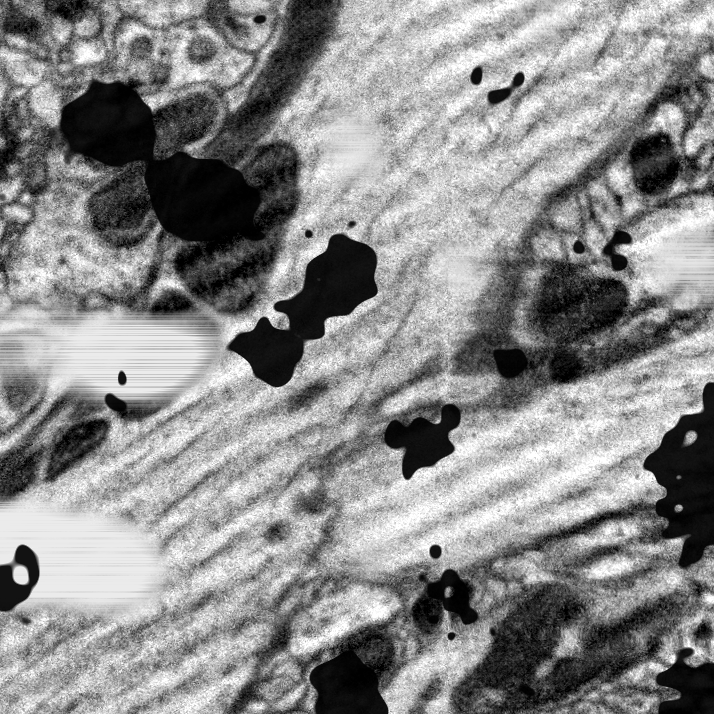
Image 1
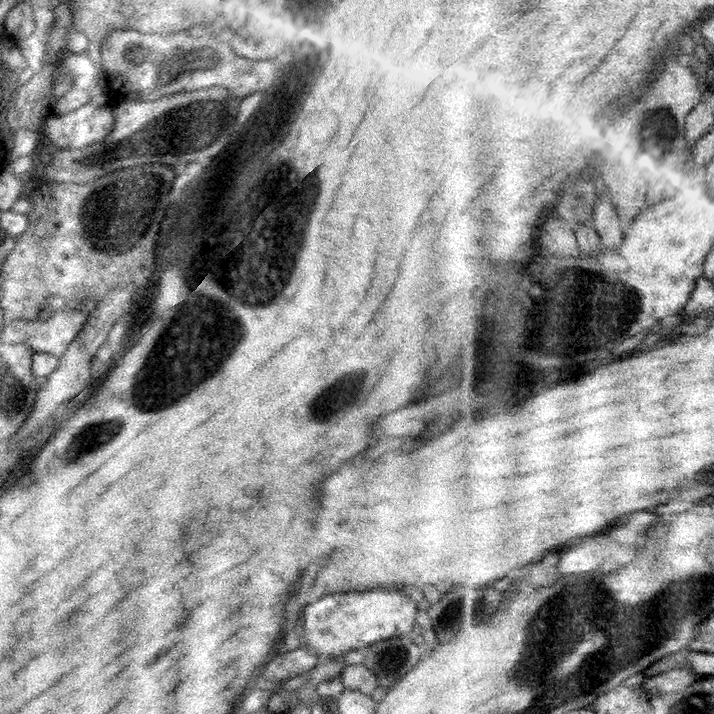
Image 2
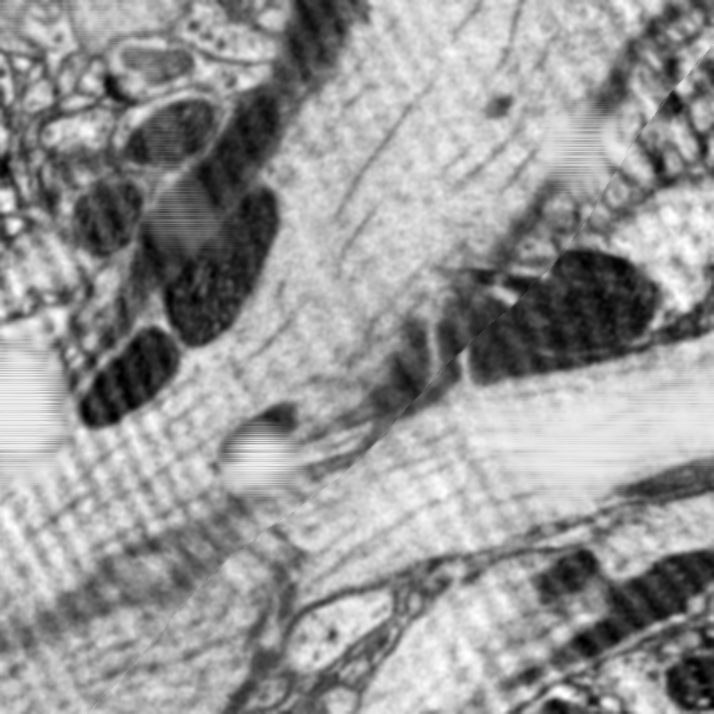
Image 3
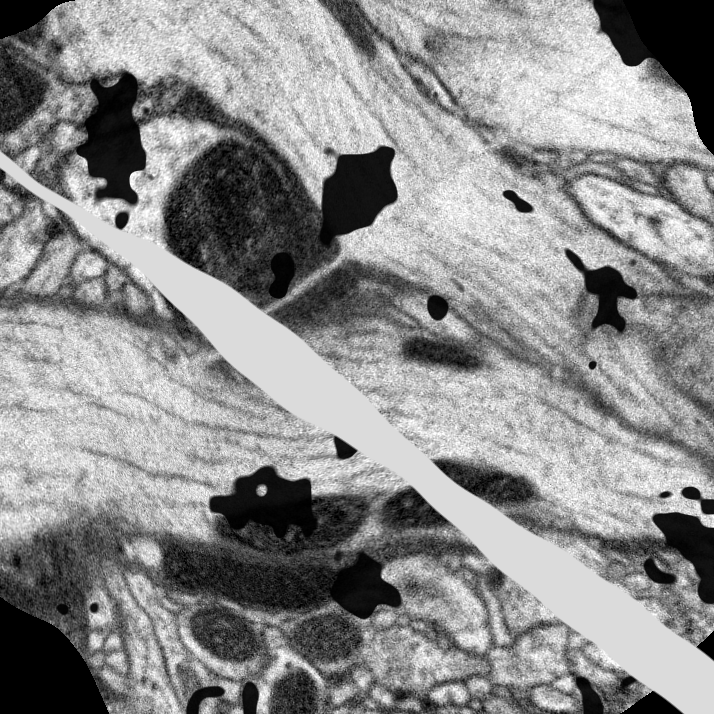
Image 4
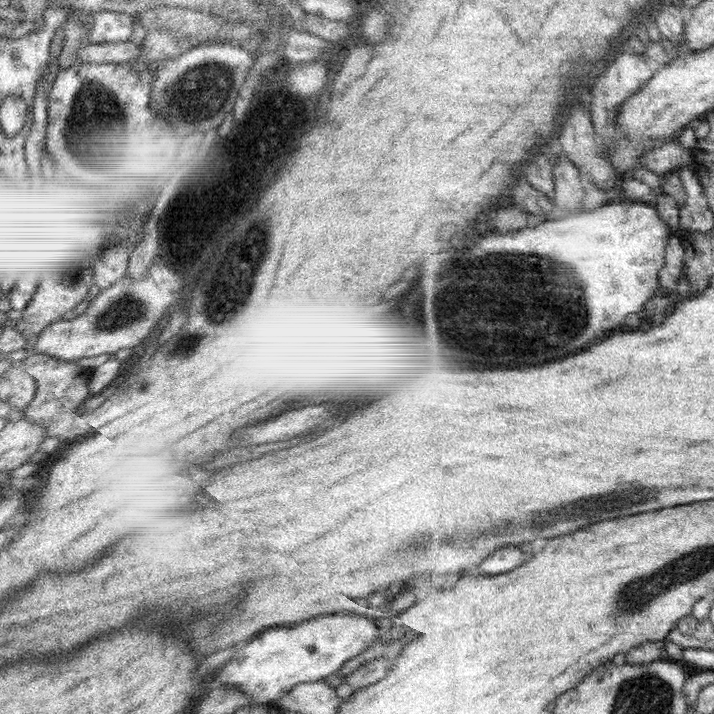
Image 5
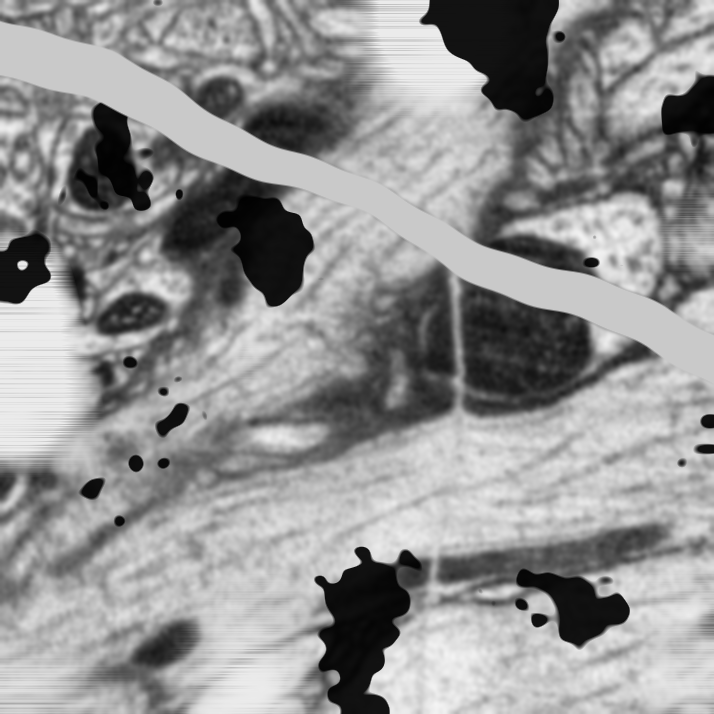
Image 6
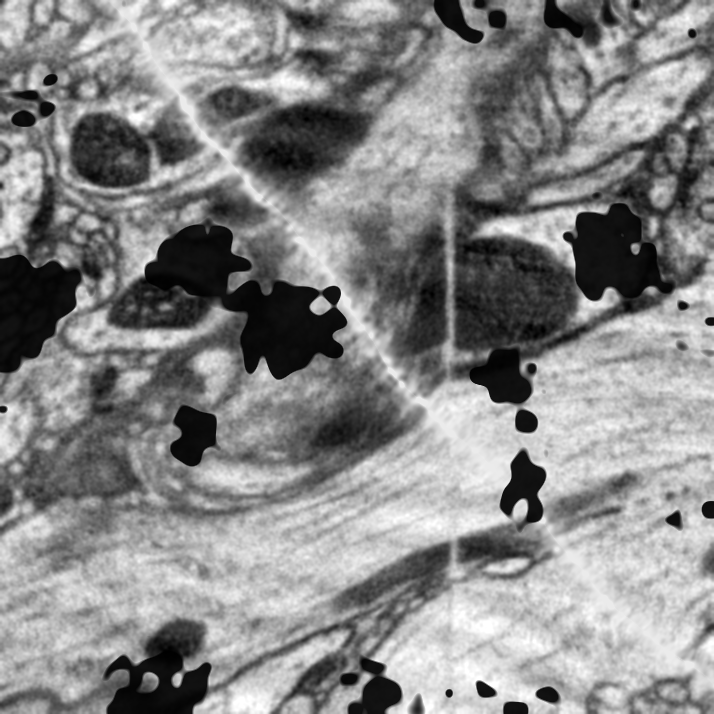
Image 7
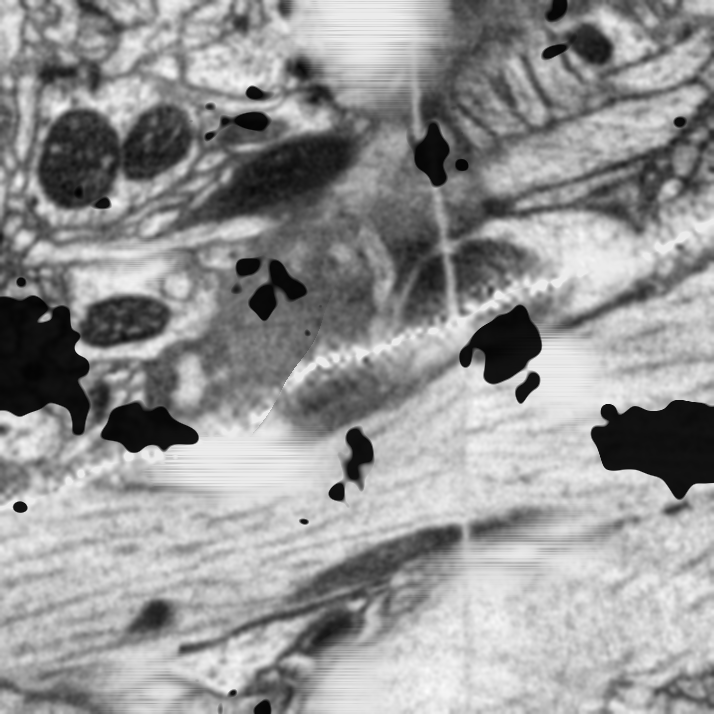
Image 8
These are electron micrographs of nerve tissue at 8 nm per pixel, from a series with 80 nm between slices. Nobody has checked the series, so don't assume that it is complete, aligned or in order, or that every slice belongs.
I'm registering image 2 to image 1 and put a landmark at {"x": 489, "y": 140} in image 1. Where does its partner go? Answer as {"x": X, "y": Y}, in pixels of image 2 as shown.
{"x": 489, "y": 134}

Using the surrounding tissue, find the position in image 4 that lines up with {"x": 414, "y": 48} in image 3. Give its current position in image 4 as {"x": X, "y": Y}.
{"x": 31, "y": 461}

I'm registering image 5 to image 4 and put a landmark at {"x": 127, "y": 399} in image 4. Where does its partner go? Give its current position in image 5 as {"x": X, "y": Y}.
{"x": 426, "y": 156}

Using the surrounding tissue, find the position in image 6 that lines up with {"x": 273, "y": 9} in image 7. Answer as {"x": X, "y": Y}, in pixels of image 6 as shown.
{"x": 275, "y": 11}

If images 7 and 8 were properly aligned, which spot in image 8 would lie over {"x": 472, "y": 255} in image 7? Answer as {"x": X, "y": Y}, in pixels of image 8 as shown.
{"x": 471, "y": 255}

